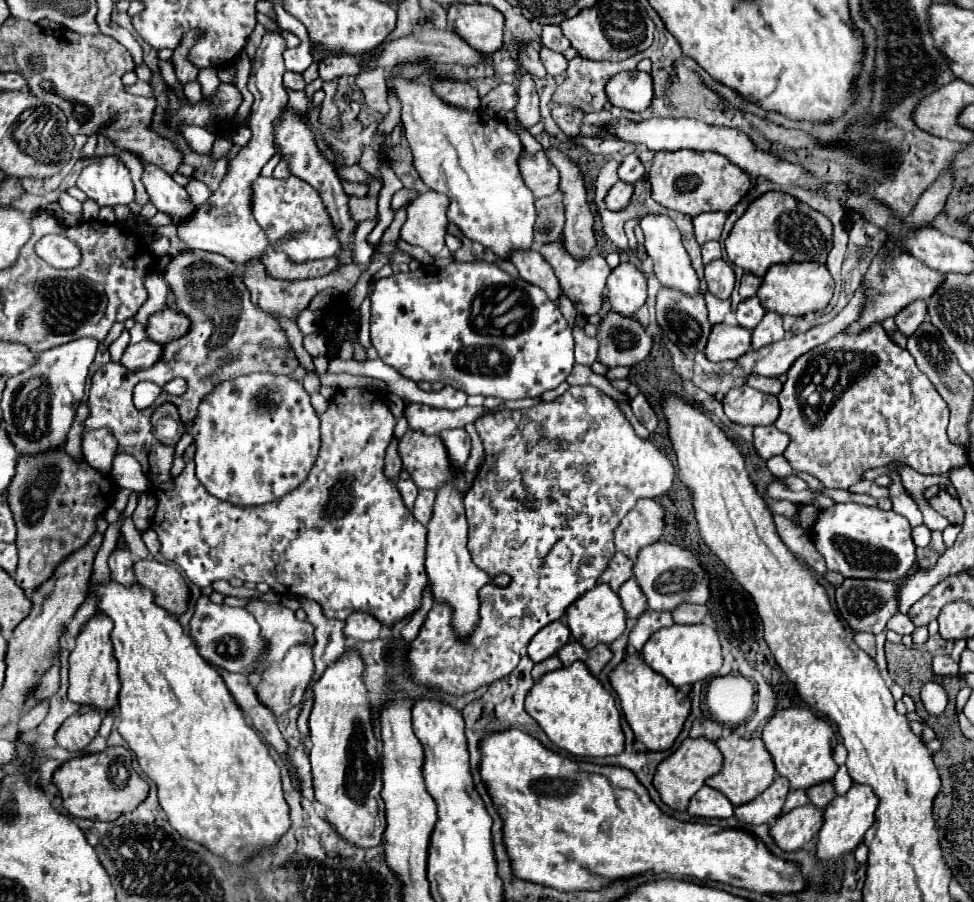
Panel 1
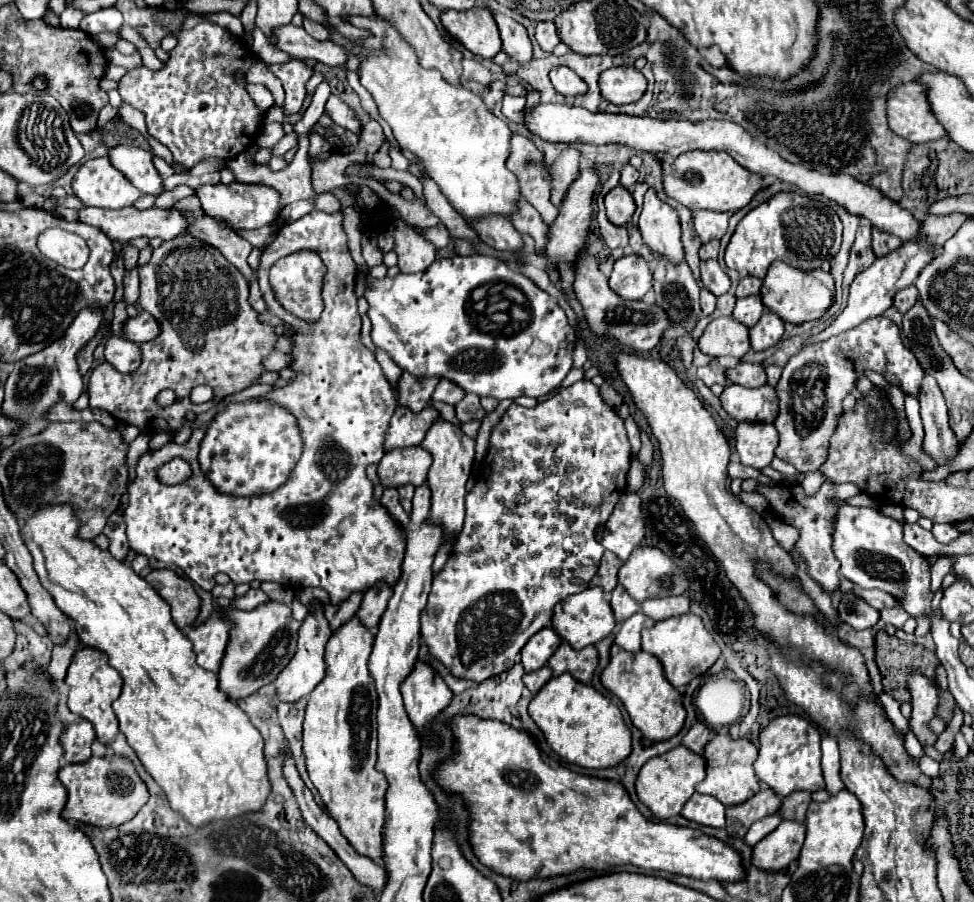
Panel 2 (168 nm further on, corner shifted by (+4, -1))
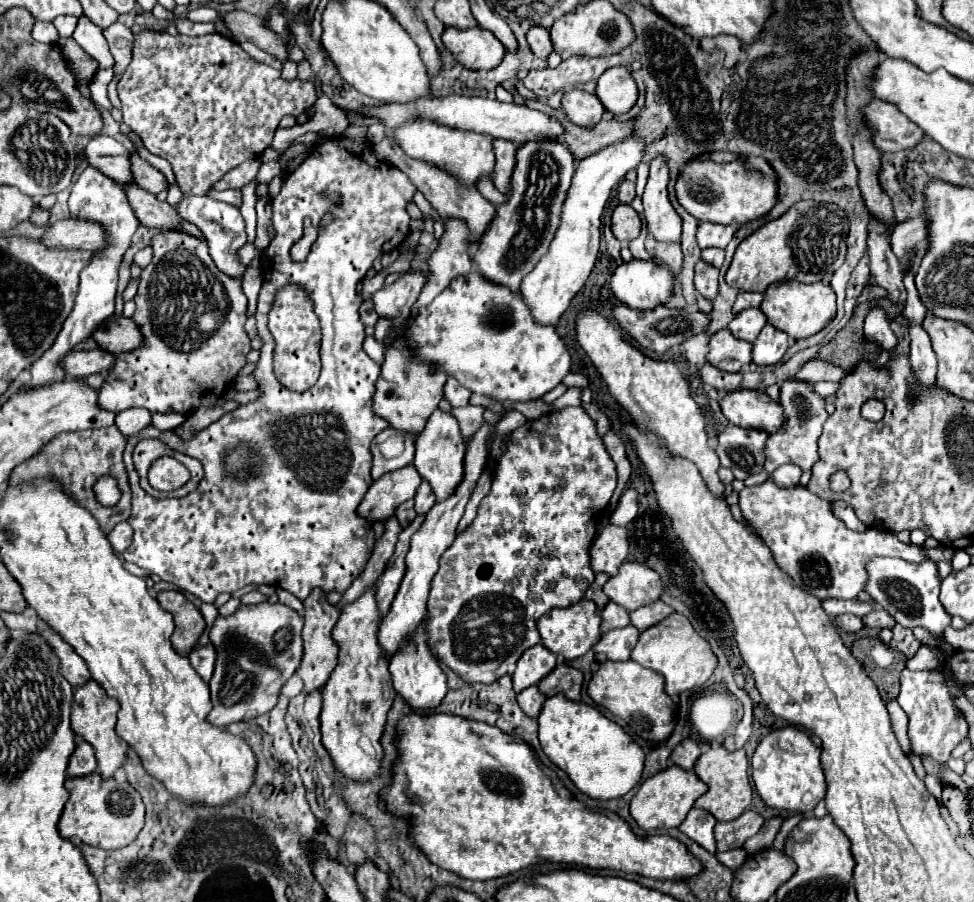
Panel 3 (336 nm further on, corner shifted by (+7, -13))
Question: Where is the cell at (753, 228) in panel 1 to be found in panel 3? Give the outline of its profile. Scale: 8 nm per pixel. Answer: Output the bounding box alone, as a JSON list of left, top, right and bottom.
[724,200,848,292]

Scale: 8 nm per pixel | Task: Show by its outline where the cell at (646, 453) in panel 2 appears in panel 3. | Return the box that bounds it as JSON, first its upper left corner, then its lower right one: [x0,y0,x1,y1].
[610,488,638,526]

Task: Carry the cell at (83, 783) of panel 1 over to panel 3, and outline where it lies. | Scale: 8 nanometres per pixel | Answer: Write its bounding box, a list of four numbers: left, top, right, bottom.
[58,772,144,850]

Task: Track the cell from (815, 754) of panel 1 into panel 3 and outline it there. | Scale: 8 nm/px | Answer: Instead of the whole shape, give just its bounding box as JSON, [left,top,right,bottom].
[752,726,826,812]

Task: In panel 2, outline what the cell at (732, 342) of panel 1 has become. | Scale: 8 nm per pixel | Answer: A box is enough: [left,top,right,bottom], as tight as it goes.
[699,318,749,358]

